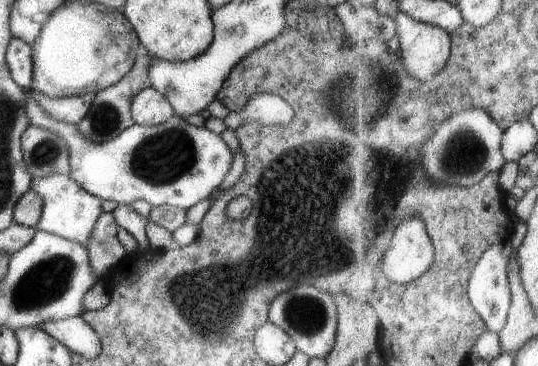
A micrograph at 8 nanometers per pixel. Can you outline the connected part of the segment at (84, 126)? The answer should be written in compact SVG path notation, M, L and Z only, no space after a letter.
M138 56L131 68L117 81L94 93L89 110L76 124L83 136L89 137L94 143L102 143L114 139L120 132L133 124L130 115L130 102L140 90L150 86L148 68L150 58Z

